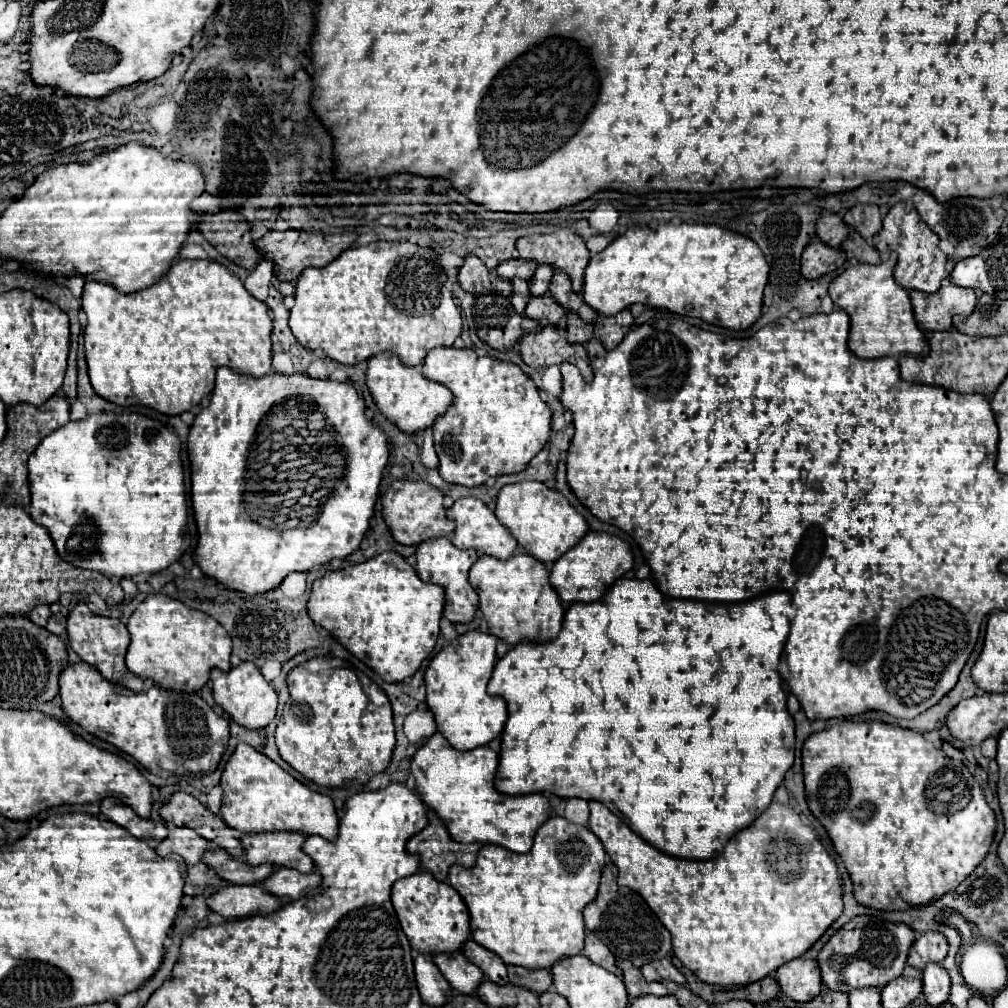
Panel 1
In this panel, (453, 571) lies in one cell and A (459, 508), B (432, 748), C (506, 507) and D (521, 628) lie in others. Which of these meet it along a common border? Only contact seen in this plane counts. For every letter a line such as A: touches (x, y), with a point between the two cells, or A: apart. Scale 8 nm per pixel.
A: touches (463, 549)
B: apart
C: apart
D: touches (471, 584)

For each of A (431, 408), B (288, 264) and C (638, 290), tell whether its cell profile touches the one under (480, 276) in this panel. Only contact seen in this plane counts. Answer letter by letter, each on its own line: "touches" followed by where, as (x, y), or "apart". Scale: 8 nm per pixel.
A: apart
B: apart
C: apart

